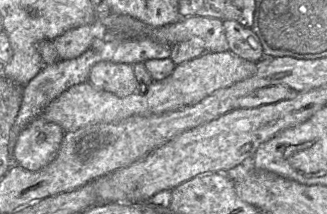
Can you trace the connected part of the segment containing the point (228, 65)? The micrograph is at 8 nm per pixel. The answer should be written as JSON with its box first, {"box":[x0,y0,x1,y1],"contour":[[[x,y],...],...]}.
{"box":[38,52,255,132],"contour":[[[205,52],[179,64],[170,76],[153,81],[146,90],[120,98],[93,86],[89,81],[74,85],[51,101],[38,115],[58,124],[67,132],[98,123],[115,123],[137,115],[158,115],[199,103],[215,91],[229,87],[254,75],[255,62],[244,60],[231,52]]]}

